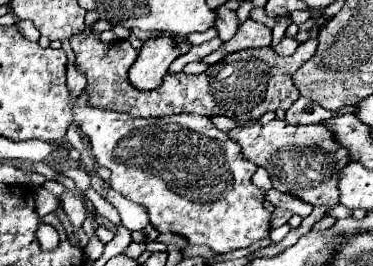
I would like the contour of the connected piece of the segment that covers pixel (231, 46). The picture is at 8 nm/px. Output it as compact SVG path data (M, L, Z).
M247 19L237 35L229 41L229 43L223 43L217 51L213 51L211 55L203 57L203 63L211 65L213 61L221 61L225 55L233 53L233 51L241 51L241 49L255 49L255 47L269 47L271 45L271 29L267 25L261 25L261 23L255 23L253 19Z

